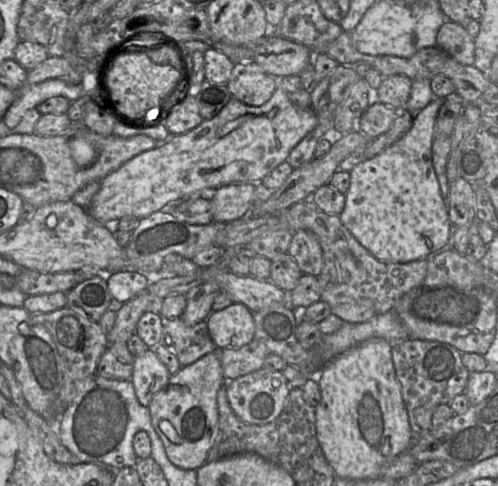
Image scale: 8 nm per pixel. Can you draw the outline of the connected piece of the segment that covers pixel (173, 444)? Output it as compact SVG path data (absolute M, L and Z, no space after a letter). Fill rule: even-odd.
M216 350L181 367L150 401L148 409L152 426L163 442L168 459L175 466L197 470L206 462L207 453L217 435L217 392L225 382Z

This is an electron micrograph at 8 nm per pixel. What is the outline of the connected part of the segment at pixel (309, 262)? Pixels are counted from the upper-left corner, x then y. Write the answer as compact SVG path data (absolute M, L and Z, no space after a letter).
M306 230L293 233L288 252L303 274L318 276L323 269L323 251L318 239Z

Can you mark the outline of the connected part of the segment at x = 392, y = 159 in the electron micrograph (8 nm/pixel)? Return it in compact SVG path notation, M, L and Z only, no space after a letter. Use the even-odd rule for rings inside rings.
M434 98L416 113L412 127L398 141L349 172L350 187L339 217L358 242L381 262L427 260L447 247L452 224L432 162L435 121L443 102Z

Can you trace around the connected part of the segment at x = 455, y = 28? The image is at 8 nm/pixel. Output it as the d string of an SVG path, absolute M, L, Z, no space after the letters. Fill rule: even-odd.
M447 20L437 34L437 45L463 65L474 65L475 38L459 23Z

